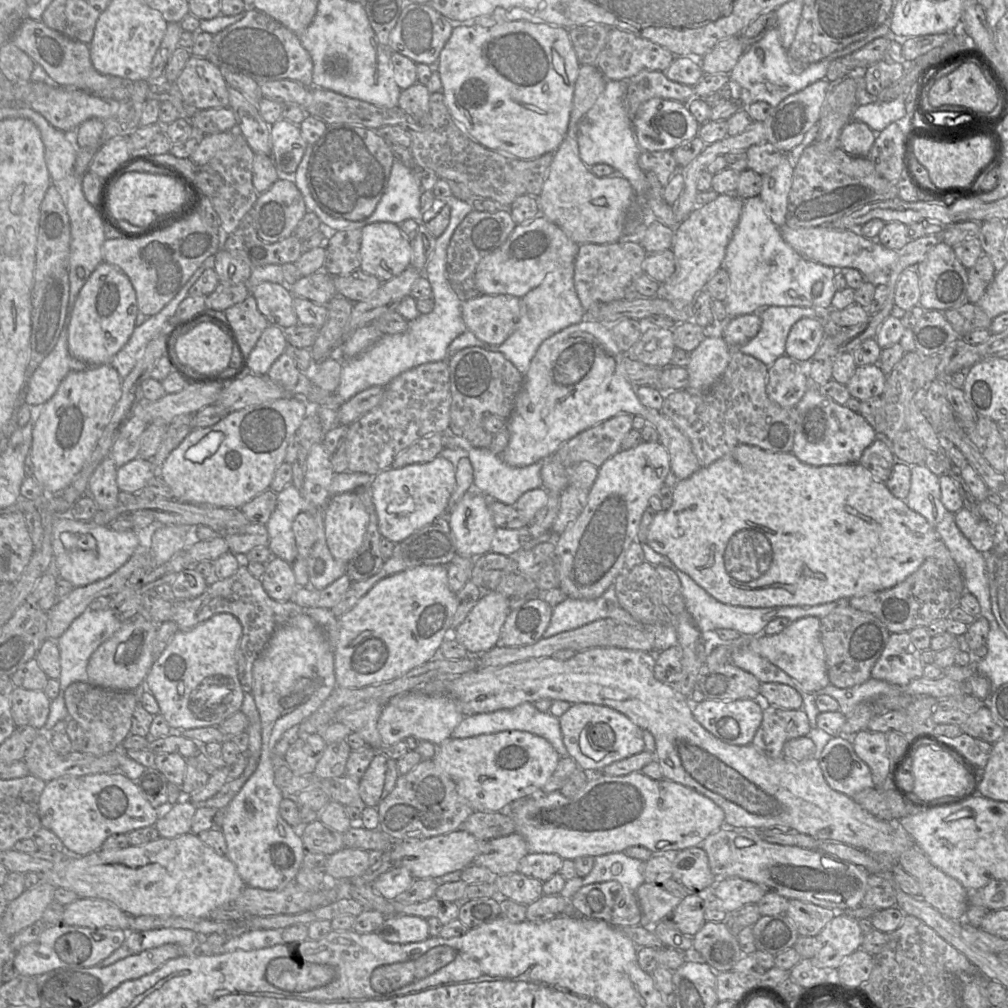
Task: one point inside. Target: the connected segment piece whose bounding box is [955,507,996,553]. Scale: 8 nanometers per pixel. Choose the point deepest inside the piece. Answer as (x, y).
(982, 534)

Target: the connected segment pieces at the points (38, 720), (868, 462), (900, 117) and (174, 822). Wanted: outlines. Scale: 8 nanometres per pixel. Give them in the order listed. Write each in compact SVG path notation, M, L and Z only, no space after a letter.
M17 688L12 692L12 717L16 727L29 725L43 729L50 712L51 700L44 691Z
M882 437L867 447L858 463L863 465L879 481L885 483L890 477L892 468L897 461L890 443Z
M904 96L891 101L878 101L876 98L864 99L853 110L851 120L867 124L874 132L881 132L892 122L905 122L907 112Z
M183 798L173 805L169 811L164 811L155 823L161 838L175 838L191 833L192 818L196 807L188 799Z

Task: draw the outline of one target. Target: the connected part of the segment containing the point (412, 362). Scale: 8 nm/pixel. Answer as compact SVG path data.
M454 196L448 197L448 204L450 205L450 222L445 231L436 238L435 249L423 271L423 276L428 279L432 288L433 310L427 314L419 314L418 317L410 320L404 332L384 334L358 356L342 360L340 385L336 393L344 402L372 386L386 386L398 375L419 365L447 361L448 347L451 342L468 330L462 318L462 301L451 289L447 279L446 258L448 244L454 231L474 208L471 203Z

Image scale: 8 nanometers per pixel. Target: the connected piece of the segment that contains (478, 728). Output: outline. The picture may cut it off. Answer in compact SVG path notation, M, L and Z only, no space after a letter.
M523 703L511 709L500 709L489 713L465 716L459 725L453 730L451 738L469 738L484 734L494 734L503 731L526 731L546 739L561 758L569 756L563 743L559 718L550 712L539 711L533 703Z

